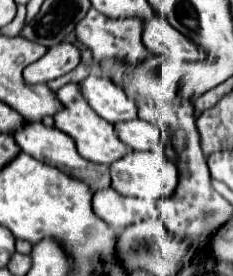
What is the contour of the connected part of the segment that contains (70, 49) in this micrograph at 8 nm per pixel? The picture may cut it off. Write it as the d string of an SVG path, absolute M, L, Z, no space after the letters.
M57 44L47 50L43 58L29 64L23 70L23 78L29 84L45 84L49 80L55 80L67 72L71 72L79 64L79 50L73 44Z

